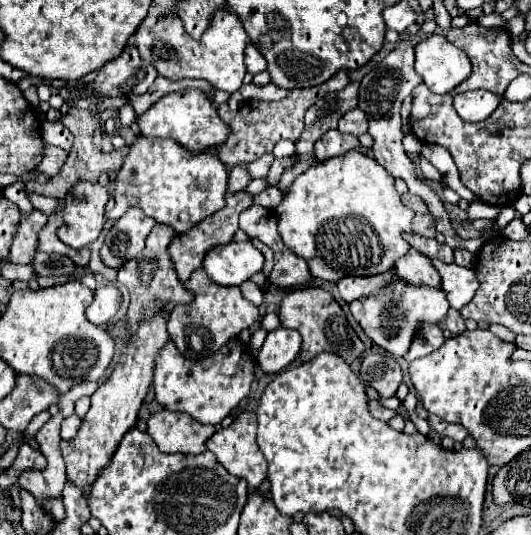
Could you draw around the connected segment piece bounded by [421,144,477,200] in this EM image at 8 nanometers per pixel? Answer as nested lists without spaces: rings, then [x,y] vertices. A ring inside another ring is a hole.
[[[425,144],[421,154],[441,172],[443,176],[443,182],[454,190],[462,199],[476,200],[477,197],[467,189],[460,180],[459,172],[457,172],[457,166],[451,158],[451,154],[443,148],[443,146],[437,146],[437,144]]]

